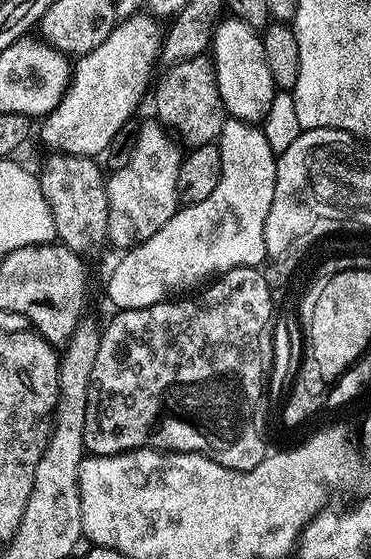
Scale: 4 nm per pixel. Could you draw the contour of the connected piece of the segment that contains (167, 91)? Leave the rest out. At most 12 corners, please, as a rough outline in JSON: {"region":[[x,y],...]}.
{"region":[[201,57],[156,87],[156,115],[188,149],[217,142],[226,112]]}

